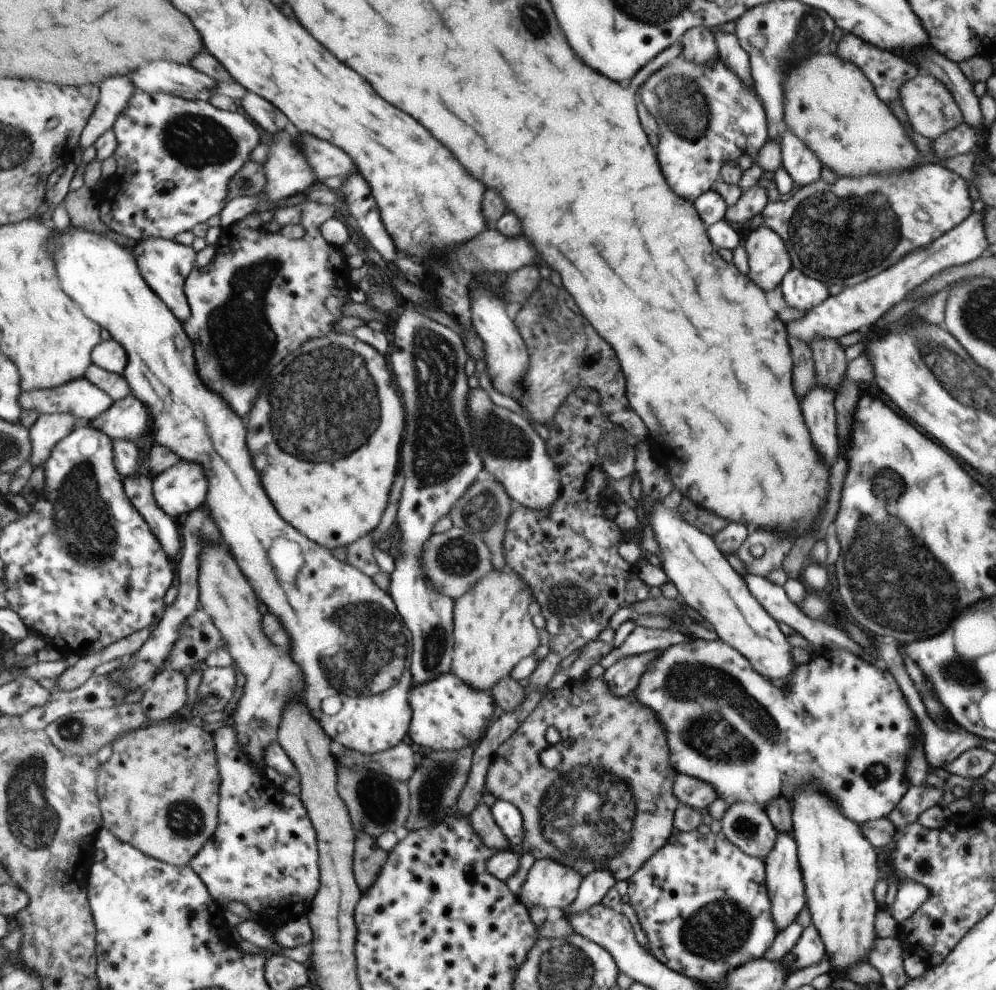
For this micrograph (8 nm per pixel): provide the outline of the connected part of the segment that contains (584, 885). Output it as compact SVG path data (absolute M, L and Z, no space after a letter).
M593 870L591 874L584 875L575 900L561 909L563 914L575 914L591 908L593 904L600 902L615 883L615 878L609 870Z

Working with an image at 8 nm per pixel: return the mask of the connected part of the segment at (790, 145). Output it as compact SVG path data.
M782 129L779 143L783 156L781 165L791 177L793 187L798 189L819 180L822 166L817 162L815 154L799 138L795 138L790 130Z

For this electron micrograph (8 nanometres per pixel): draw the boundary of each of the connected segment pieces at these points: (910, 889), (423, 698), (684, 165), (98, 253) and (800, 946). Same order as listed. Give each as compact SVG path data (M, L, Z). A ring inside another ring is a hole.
M903 880L896 887L895 898L890 908L891 916L899 925L927 900L927 896L929 896L929 892L925 886L911 882L911 880Z
M441 674L413 688L413 734L409 734L410 744L415 748L424 746L434 751L467 748L480 740L497 713L489 691L475 690L454 674Z
M679 54L651 74L640 85L637 96L659 124L661 132L655 150L657 158L661 158L661 170L665 170L665 178L673 182L675 193L690 203L712 188L719 179L721 166L725 162L736 161L741 154L755 158L757 150L761 149L767 138L765 113L755 91L747 88L718 58L697 66Z
M71 224L69 230L60 232L55 229L51 240L49 240L49 250L53 254L53 260L55 260L55 266L57 266L57 272L59 272L59 278L61 278L61 284L64 290L68 292L69 296L75 300L76 303L82 308L84 313L89 318L93 319L97 324L100 324L106 329L110 336L117 340L123 348L127 349L127 356L129 362L127 362L127 368L123 372L123 376L129 381L131 387L131 394L137 396L141 402L149 402L151 406L151 412L155 416L155 436L159 440L159 444L175 450L183 460L191 460L191 462L199 462L207 468L207 474L209 478L213 478L211 486L209 486L209 506L213 510L213 516L219 524L219 528L223 530L223 540L229 542L231 550L233 550L233 556L241 562L241 568L245 570L245 574L249 574L249 582L253 582L253 588L257 590L257 594L261 594L261 600L269 606L269 610L281 618L281 622L285 624L285 628L289 628L287 632L291 634L291 640L293 640L293 646L291 646L290 653L293 656L293 660L299 664L299 668L303 670L304 684L309 680L309 686L304 688L305 699L307 700L309 710L311 714L321 723L325 732L330 736L335 744L345 746L350 750L360 752L361 754L373 754L380 753L383 750L391 749L392 746L397 745L397 742L401 742L407 734L407 728L409 728L409 722L411 720L411 707L408 703L409 689L412 685L411 675L411 638L408 627L405 626L404 620L401 618L400 613L396 610L395 603L390 596L379 589L368 577L363 574L356 567L352 567L349 563L341 562L339 558L335 558L328 548L321 546L319 543L313 542L310 538L305 538L304 534L301 534L299 530L295 530L291 524L287 524L281 514L277 512L277 508L273 506L267 490L263 488L263 480L261 480L261 474L257 472L255 468L255 462L253 462L253 456L249 452L249 446L247 446L247 426L245 426L245 420L239 418L235 414L235 410L215 392L211 392L203 380L197 376L197 360L195 360L195 346L191 342L191 338L187 336L183 324L177 320L177 315L173 314L172 310L169 310L164 300L161 300L160 296L157 296L153 292L152 286L149 286L148 282L145 282L145 278L141 276L141 270L139 270L139 264L135 260L135 256L128 248L123 248L119 242L115 242L113 238L109 236L101 236L97 232L91 232L91 230L85 230L85 228L79 228L79 226L73 226ZM275 558L287 558L289 560L289 566L285 568L285 572L279 568L279 562L281 560L275 560ZM297 560L305 560L305 564L301 566L301 572L297 576ZM331 696L338 696L342 701L342 708L335 715L327 715L323 712L323 700L325 698L331 698Z
M809 925L803 929L799 940L795 942L791 952L783 956L780 961L789 966L789 974L791 974L794 970L813 966L819 960L823 960L825 955L824 950L825 948L823 948L819 934L817 934L813 925Z

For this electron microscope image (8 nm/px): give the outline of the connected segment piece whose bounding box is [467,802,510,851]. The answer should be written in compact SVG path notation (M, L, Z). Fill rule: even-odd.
M479 802L467 818L471 822L473 830L483 840L485 847L495 848L497 851L510 848L507 838L501 834L501 830L495 824L489 808L485 804Z

